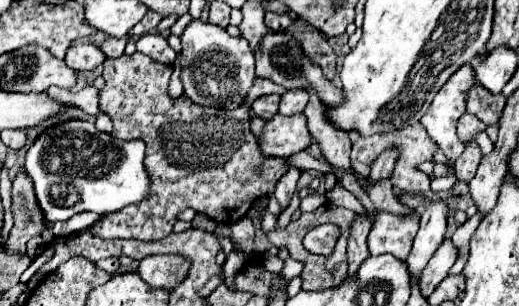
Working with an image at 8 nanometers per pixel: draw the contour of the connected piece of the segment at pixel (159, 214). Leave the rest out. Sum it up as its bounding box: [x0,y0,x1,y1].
[88,52,288,242]

